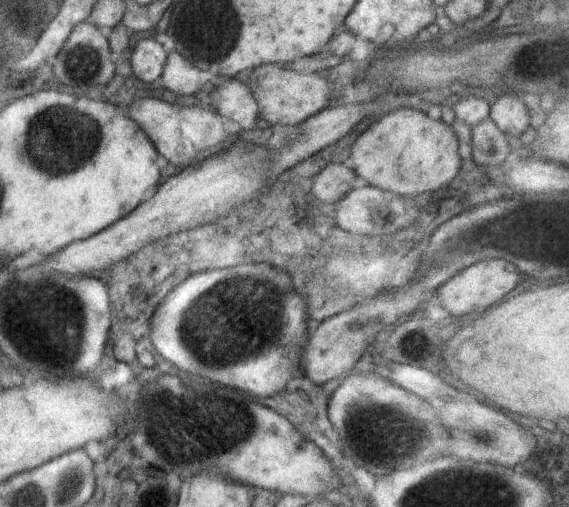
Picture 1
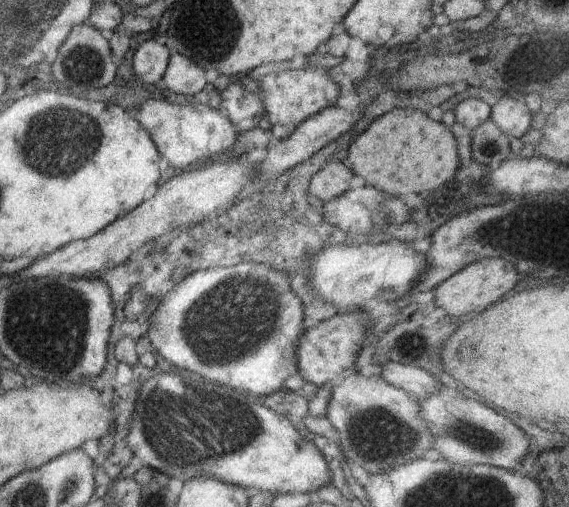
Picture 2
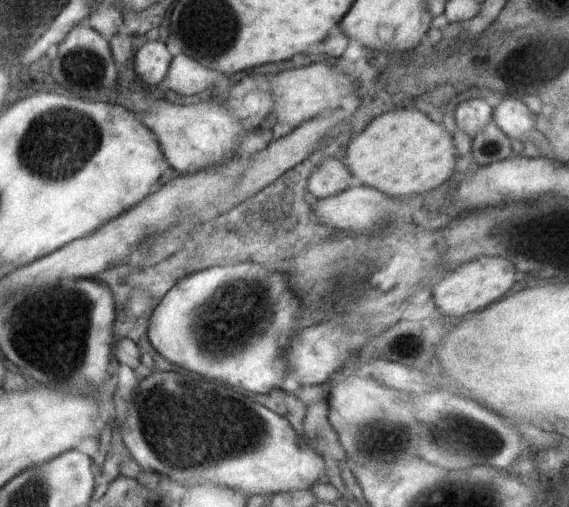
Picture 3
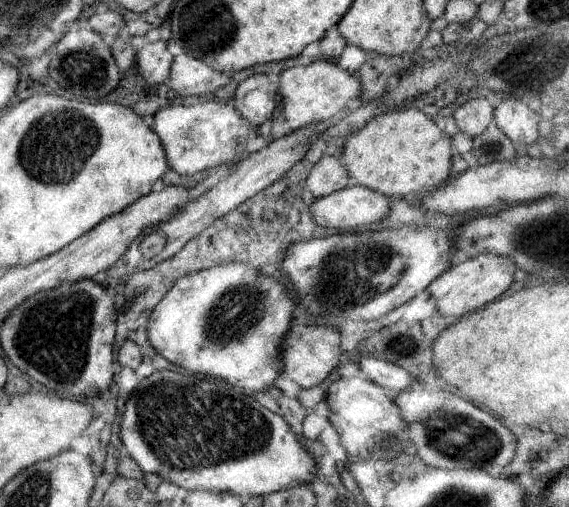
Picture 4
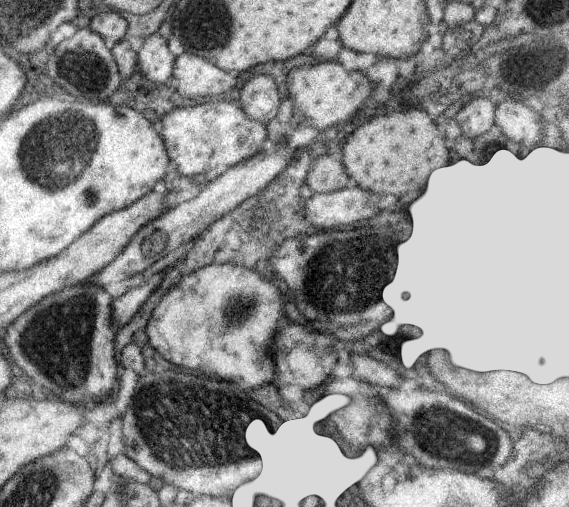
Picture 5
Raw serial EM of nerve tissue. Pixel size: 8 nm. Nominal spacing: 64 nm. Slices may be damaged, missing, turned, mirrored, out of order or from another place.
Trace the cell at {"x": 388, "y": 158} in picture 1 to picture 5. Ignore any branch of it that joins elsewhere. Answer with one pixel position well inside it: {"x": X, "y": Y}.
{"x": 398, "y": 153}

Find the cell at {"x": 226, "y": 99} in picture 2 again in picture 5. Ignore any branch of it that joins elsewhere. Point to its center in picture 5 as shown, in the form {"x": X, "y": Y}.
{"x": 260, "y": 99}

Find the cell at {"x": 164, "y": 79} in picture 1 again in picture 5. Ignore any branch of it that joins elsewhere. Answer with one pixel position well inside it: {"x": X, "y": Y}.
{"x": 192, "y": 76}

